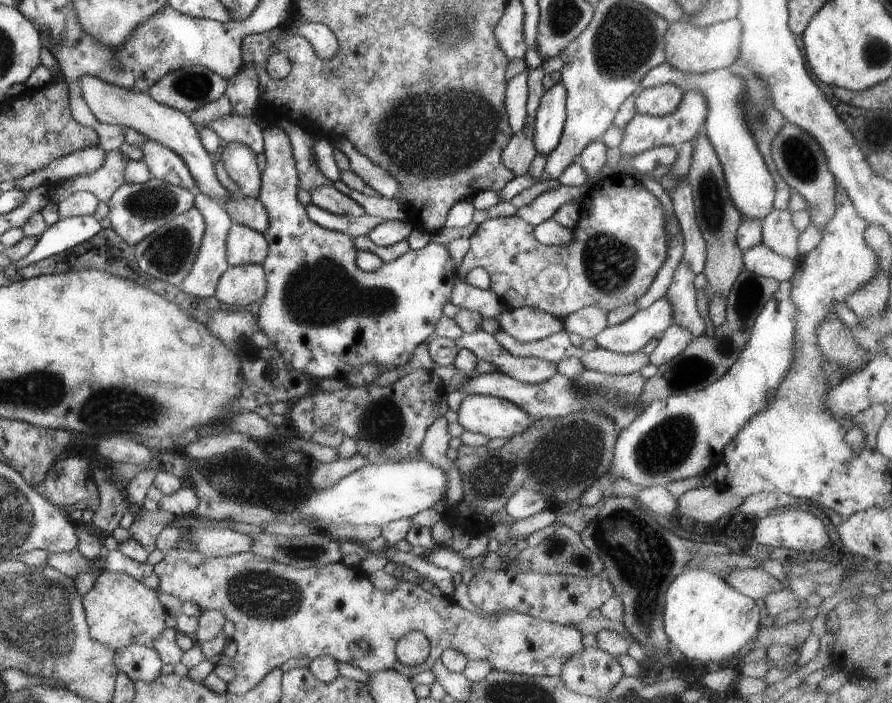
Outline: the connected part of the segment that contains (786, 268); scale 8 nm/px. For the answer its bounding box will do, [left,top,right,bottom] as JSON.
[743,242,794,281]

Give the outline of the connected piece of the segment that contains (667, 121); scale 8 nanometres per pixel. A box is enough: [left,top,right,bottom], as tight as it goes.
[617,90,708,156]

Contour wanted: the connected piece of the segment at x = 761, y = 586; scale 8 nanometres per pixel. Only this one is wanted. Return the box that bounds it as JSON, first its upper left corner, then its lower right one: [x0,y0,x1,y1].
[724,568,783,600]

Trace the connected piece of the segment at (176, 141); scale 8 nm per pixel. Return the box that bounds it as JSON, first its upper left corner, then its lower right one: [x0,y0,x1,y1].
[77,76,232,205]

